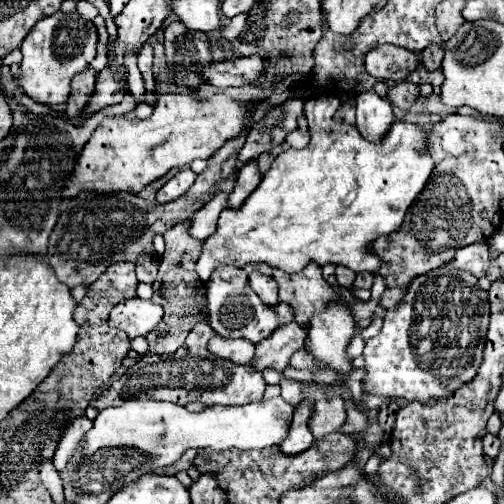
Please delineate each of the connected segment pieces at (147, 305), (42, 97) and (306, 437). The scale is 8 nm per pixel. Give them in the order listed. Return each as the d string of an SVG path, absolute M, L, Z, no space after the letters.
M126 299L110 313L110 325L118 327L128 333L130 339L144 337L152 327L162 319L160 305L152 303L150 299Z
M56 11L50 17L44 17L22 41L22 63L20 63L20 87L28 97L38 103L58 105L66 103L70 95L70 81L76 73L86 69L96 57L98 31L92 21L86 21L78 11Z
M302 401L296 407L294 419L292 419L292 425L290 425L290 431L288 431L288 437L280 445L280 449L286 455L302 453L302 451L306 451L314 443L314 435L312 435L310 427L308 427L308 421L312 417L312 407L314 407L312 401Z

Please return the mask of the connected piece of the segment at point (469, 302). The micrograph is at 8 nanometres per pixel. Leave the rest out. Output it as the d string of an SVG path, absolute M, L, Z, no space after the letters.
M444 265L416 277L404 299L386 311L382 331L366 341L364 389L372 395L420 403L450 397L478 373L488 319L488 291L480 289L470 273Z

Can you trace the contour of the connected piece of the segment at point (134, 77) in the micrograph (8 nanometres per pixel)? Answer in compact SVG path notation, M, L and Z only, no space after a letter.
M132 53L126 57L126 67L128 67L128 89L130 93L136 97L136 105L140 103L140 95L144 95L144 81L142 81L142 75L136 67L136 59L132 59Z

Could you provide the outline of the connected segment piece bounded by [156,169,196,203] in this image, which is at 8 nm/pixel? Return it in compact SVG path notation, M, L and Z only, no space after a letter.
M184 169L184 171L178 171L158 193L156 193L156 201L158 203L168 203L168 201L174 201L178 197L182 197L194 183L196 179L196 173L190 171L190 169Z

